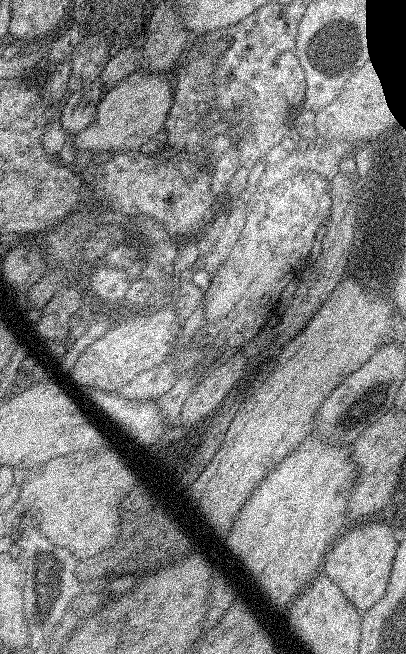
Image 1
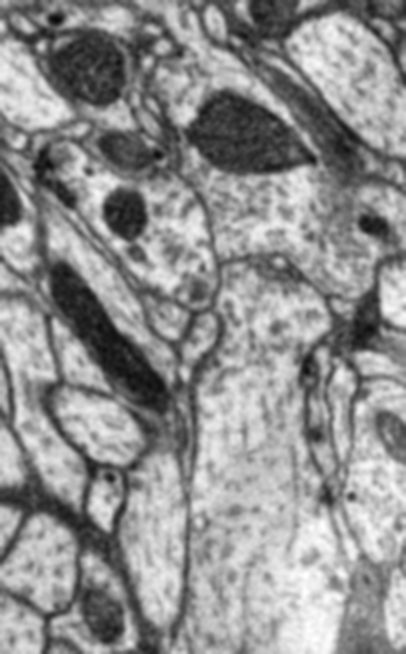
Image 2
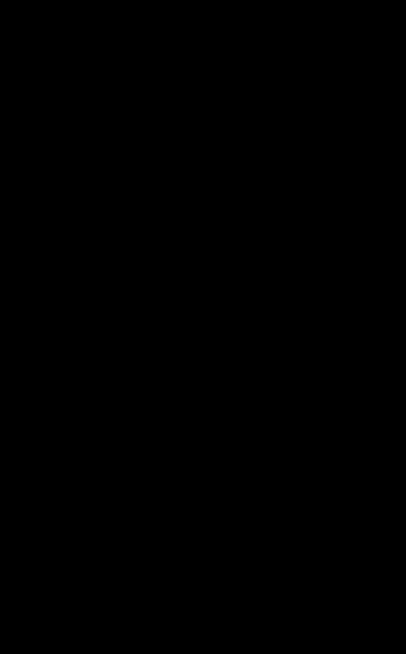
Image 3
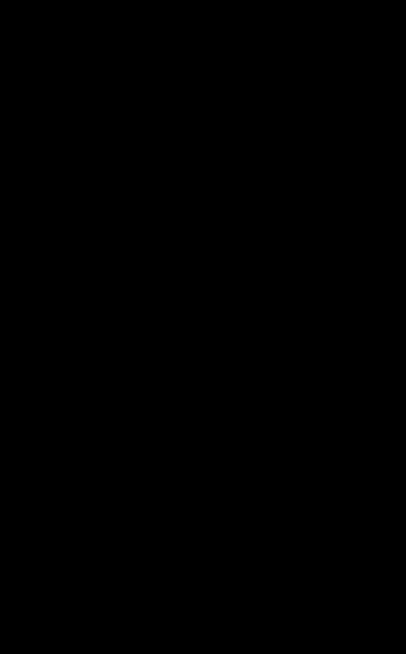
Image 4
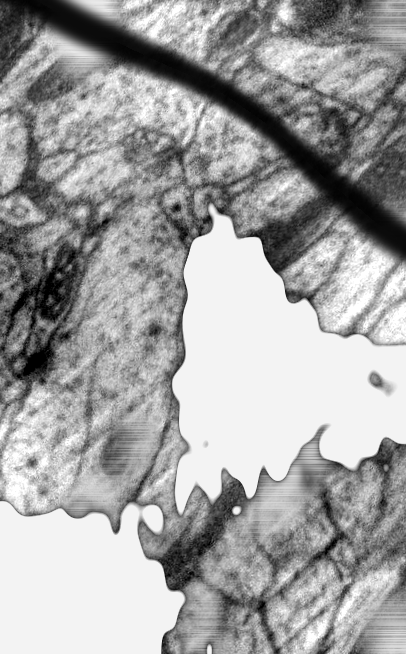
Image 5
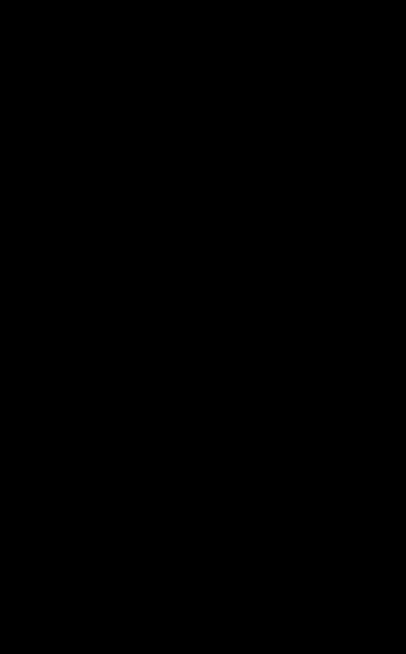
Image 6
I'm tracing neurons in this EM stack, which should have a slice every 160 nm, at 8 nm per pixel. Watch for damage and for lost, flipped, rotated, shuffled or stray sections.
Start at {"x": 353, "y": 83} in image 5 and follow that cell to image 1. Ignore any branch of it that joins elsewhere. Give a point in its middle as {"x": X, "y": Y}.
{"x": 130, "y": 114}

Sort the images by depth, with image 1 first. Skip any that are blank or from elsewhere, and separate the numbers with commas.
1, 5, 2

